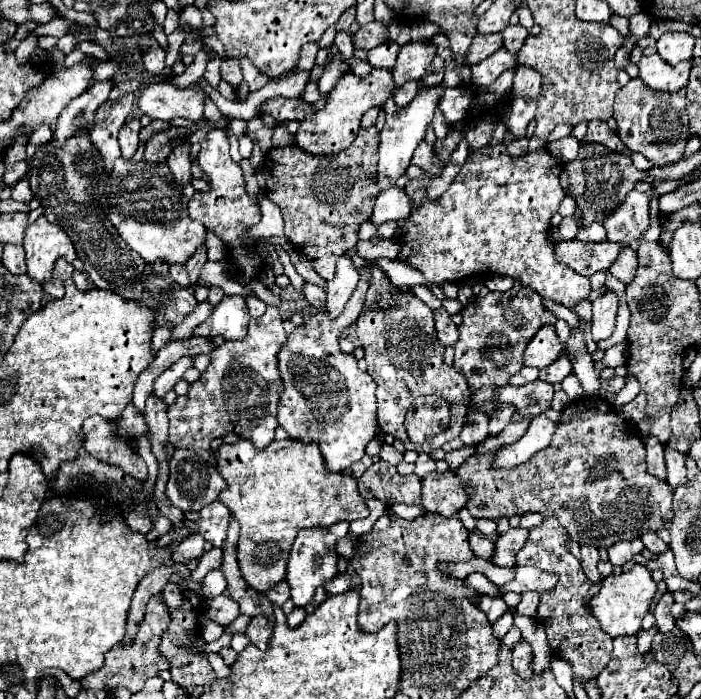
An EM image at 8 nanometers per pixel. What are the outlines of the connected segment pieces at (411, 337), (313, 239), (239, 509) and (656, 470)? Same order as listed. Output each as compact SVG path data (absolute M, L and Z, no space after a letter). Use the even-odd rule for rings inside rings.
M397 289L395 295L399 297L397 307L391 307L387 311L381 309L363 311L355 321L355 331L365 351L363 359L369 365L367 373L377 383L377 403L379 403L377 419L381 431L401 439L406 449L415 449L417 453L429 454L460 435L466 420L469 401L471 401L471 393L469 393L467 379L453 367L445 365L443 361L445 347L439 343L435 335L431 307L407 291ZM419 395L439 395L449 403L455 404L451 404L451 417L447 429L423 443L411 443L403 427L403 419L407 409Z
M369 127L369 129L359 129L359 135L351 143L351 147L347 147L345 151L337 155L327 155L327 157L307 155L297 145L277 147L265 155L263 175L265 175L265 183L269 189L267 197L275 205L279 205L283 213L285 235L295 245L295 249L299 249L313 263L313 269L325 281L333 279L337 259L347 249L355 247L359 225L371 217L375 197L379 195L379 189L373 185L377 179L377 145L379 145L379 131L377 127Z
M285 439L285 441L273 441L265 449L257 449L251 441L243 443L243 455L239 451L231 451L229 459L229 469L237 471L239 463L241 473L243 469L247 471L241 475L241 479L227 479L227 489L219 493L219 501L231 511L231 517L241 525L241 537L237 545L237 561L243 579L255 589L255 591L269 591L275 583L279 583L285 577L285 565L289 557L291 543L297 535L299 529L303 527L329 527L339 521L355 521L355 519L365 519L369 515L369 509L365 501L361 499L357 491L357 479L345 477L341 473L331 473L323 467L323 457L319 453L317 443L301 443L295 439Z
M649 435L645 441L645 449L647 449L647 471L659 479L665 479L665 459L663 459L663 445Z

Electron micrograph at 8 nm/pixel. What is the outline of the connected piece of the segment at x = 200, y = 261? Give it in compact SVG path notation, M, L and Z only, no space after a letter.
M197 251L197 253L185 263L185 269L187 269L189 279L191 279L191 289L197 285L197 279L199 279L201 269L203 269L205 263L207 263L207 251Z

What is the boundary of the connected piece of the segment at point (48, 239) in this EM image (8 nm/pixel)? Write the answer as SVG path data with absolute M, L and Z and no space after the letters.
M43 215L27 227L23 247L27 253L27 275L37 279L39 285L47 285L51 281L51 271L59 257L69 263L77 257L65 231L55 223L49 223Z

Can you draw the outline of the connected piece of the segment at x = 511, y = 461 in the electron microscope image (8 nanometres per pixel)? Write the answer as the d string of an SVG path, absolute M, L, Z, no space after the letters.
M537 415L519 441L515 441L511 445L501 445L497 449L497 453L493 455L493 467L495 469L513 469L513 467L525 463L537 451L545 449L551 443L557 429L559 429L559 423L553 423L545 415Z

